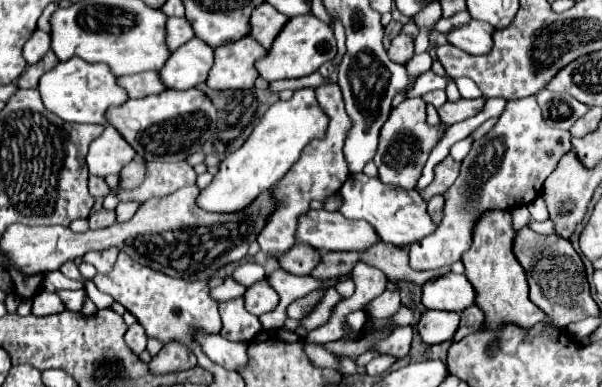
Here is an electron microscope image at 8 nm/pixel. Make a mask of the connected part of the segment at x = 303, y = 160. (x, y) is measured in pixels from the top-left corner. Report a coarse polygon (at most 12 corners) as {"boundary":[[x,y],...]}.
{"boundary":[[339,85],[317,87],[329,117],[273,189],[279,207],[257,237],[267,257],[295,243],[309,201],[349,177],[343,137],[351,121]]}

